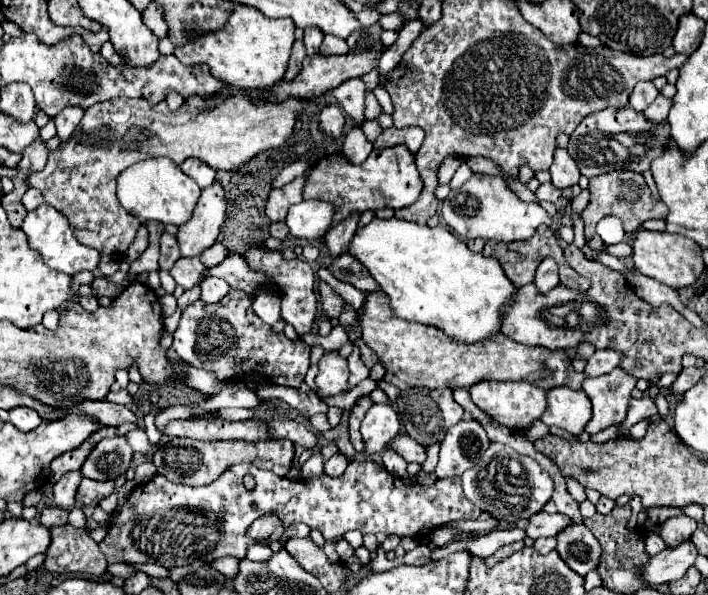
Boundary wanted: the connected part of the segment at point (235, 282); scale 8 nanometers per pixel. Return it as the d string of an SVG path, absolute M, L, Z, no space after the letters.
M230 254L226 258L226 262L218 264L216 268L206 268L204 274L206 276L222 276L232 288L244 290L248 294L258 294L260 290L274 284L264 272L250 270L248 262L238 254Z

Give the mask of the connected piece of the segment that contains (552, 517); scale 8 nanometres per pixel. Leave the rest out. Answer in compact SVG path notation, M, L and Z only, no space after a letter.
M540 512L540 514L534 514L530 520L528 520L528 524L526 524L526 528L524 528L524 532L526 532L526 536L528 538L532 538L532 540L536 540L536 538L548 538L548 536L556 536L564 526L568 526L568 524L572 524L572 520L570 518L566 518L564 514L546 514L546 512Z

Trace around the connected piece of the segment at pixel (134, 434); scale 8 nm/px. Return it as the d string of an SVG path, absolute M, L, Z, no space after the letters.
M132 430L132 432L126 434L126 438L128 438L128 444L130 444L138 454L146 454L146 452L152 450L152 444L148 442L144 430Z

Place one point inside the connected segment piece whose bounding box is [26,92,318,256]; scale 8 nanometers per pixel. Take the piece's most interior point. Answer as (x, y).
(79, 179)

